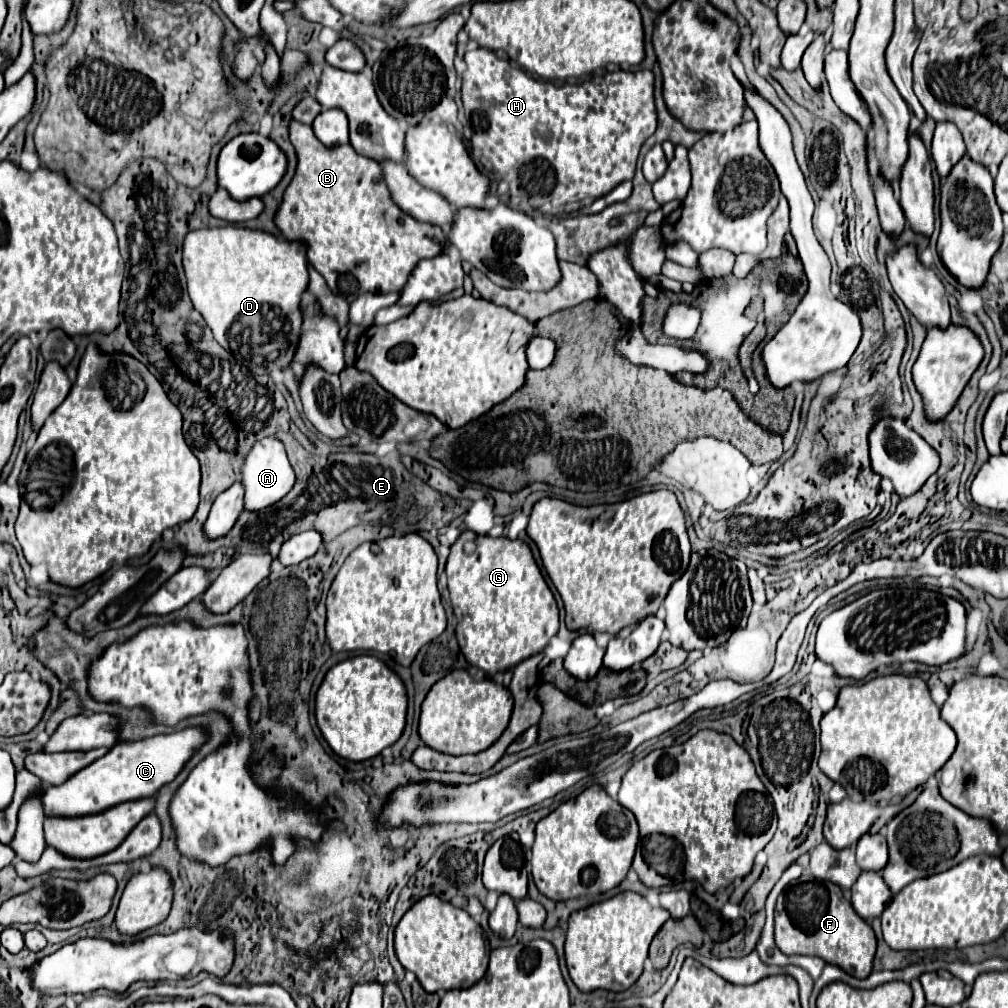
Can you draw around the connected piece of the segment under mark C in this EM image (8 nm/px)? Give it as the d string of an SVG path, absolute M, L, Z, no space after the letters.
M186 727L174 733L162 733L132 743L118 743L104 757L96 759L92 765L84 767L62 785L48 787L44 793L44 811L46 815L82 817L100 813L124 801L152 797L162 785L176 779L182 767L206 741L208 731L204 727Z

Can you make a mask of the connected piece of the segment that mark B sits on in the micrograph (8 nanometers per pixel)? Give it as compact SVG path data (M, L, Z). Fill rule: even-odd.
M290 121L288 137L294 145L298 165L290 185L282 195L282 203L274 215L274 223L284 239L300 243L304 241L308 261L322 273L332 293L352 303L360 293L390 293L402 289L418 261L442 253L442 229L416 221L414 217L408 217L406 213L396 209L394 201L388 197L388 189L384 189L380 167L374 159L358 155L352 145L326 147L314 137L310 125L298 121Z

